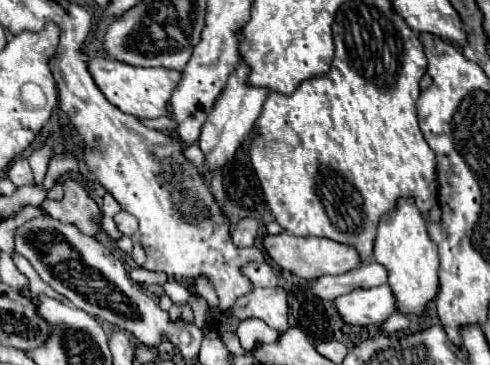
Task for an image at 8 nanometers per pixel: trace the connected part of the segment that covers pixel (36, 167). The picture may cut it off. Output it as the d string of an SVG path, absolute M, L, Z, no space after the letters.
M45 140L45 144L43 144L37 152L33 152L33 154L29 156L29 164L31 164L31 168L33 168L33 174L35 174L37 184L41 184L43 178L45 178L47 164L49 164L49 158L51 158L51 146L53 146L51 140Z

